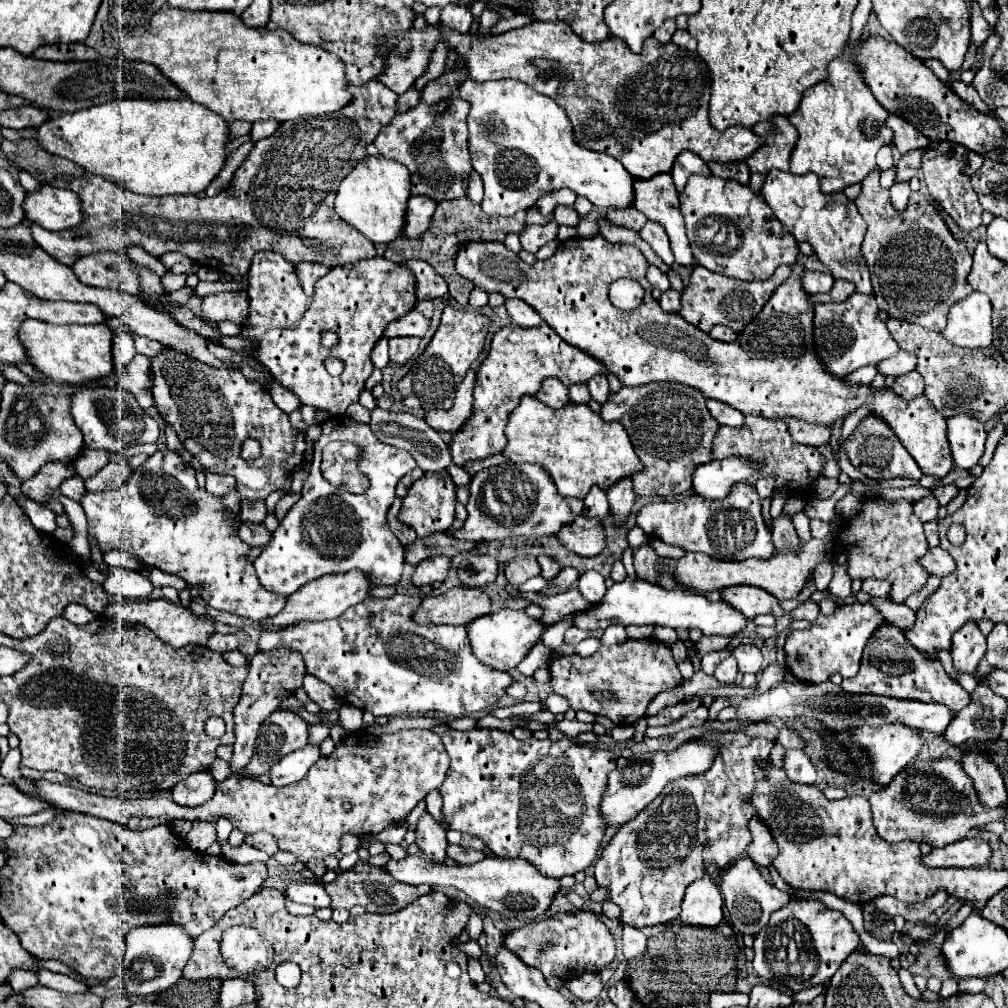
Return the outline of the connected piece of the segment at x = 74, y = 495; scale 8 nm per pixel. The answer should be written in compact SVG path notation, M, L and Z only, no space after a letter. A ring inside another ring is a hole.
M74 476L74 478L68 478L62 482L60 486L60 492L72 500L80 500L84 494L86 494L86 488L84 488L84 480L80 476Z

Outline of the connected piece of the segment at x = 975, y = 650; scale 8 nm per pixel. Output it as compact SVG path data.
M968 620L958 632L952 636L952 658L956 670L964 670L974 674L978 660L986 652L986 636L980 632L976 620Z

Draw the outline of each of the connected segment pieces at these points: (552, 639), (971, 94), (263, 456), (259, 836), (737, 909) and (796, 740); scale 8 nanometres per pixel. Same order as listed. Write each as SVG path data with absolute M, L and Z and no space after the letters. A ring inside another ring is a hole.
M575 614L565 616L560 622L550 626L542 636L542 642L548 646L548 648L556 648L558 644L562 644L564 641L565 631L573 626Z
M956 80L956 82L952 82L952 90L964 100L964 102L968 102L972 108L976 108L978 112L984 112L984 114L988 114L990 110L988 110L988 106L980 100L980 96L978 96L978 92L976 92L976 88L970 84L970 86L966 86L964 82L960 82L960 80Z
M170 346L164 348L154 358L152 376L154 376L152 392L154 392L154 402L156 402L158 412L162 412L162 418L176 430L182 446L194 458L198 458L204 472L234 476L240 500L264 500L274 490L290 492L292 474L294 474L296 466L304 460L306 442L304 442L304 434L298 432L296 428L292 428L288 414L282 412L272 402L266 388L262 388L260 384L248 382L244 378L244 374L238 370L220 370L220 368L210 368L206 364L198 364ZM246 438L254 438L262 444L260 456L254 460L244 460L240 456L240 450L242 450L242 444Z
M266 832L246 834L246 836L244 836L244 842L250 844L250 846L254 846L254 848L258 848L258 850L262 850L262 852L266 852L268 856L272 856L272 854L278 850L274 836L270 836L270 834L266 834Z
M738 858L734 864L730 864L728 870L714 868L712 874L714 880L718 880L718 888L724 896L724 904L728 908L728 920L740 934L756 934L760 928L768 924L768 918L774 910L782 908L790 902L790 894L774 888L770 882L764 880L764 876L758 872L758 866L750 858Z
M790 728L780 730L776 742L780 742L786 750L790 750L790 748L804 748L804 742L800 740L800 734L794 732L794 730L790 730Z

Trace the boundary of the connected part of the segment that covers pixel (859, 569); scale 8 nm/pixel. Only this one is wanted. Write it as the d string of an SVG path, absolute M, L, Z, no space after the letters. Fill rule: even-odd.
M866 500L864 510L844 522L844 530L836 538L836 550L848 552L848 574L852 578L884 578L892 582L890 598L902 604L912 592L920 590L928 578L928 572L918 564L918 558L928 550L922 522L912 512L908 500Z

